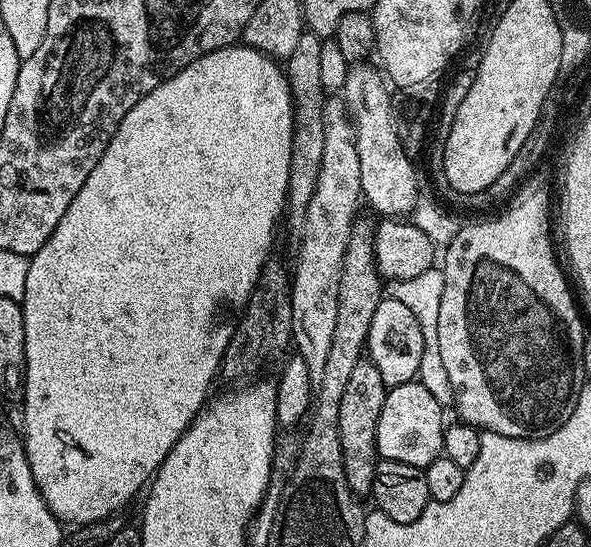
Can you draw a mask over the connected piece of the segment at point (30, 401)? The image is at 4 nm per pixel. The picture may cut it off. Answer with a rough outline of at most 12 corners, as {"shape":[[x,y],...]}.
{"shape":[[244,42],[127,110],[29,257],[31,474],[66,525],[206,407],[287,208]]}

